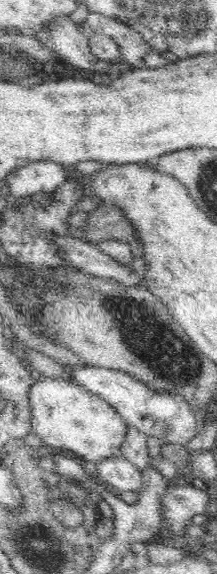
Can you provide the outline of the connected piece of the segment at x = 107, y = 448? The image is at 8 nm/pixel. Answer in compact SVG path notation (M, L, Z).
M41 376L35 380L29 391L29 408L32 413L31 428L41 438L42 445L50 450L76 453L90 464L109 457L121 458L121 445L125 443L125 436L130 427L113 406L74 381Z

